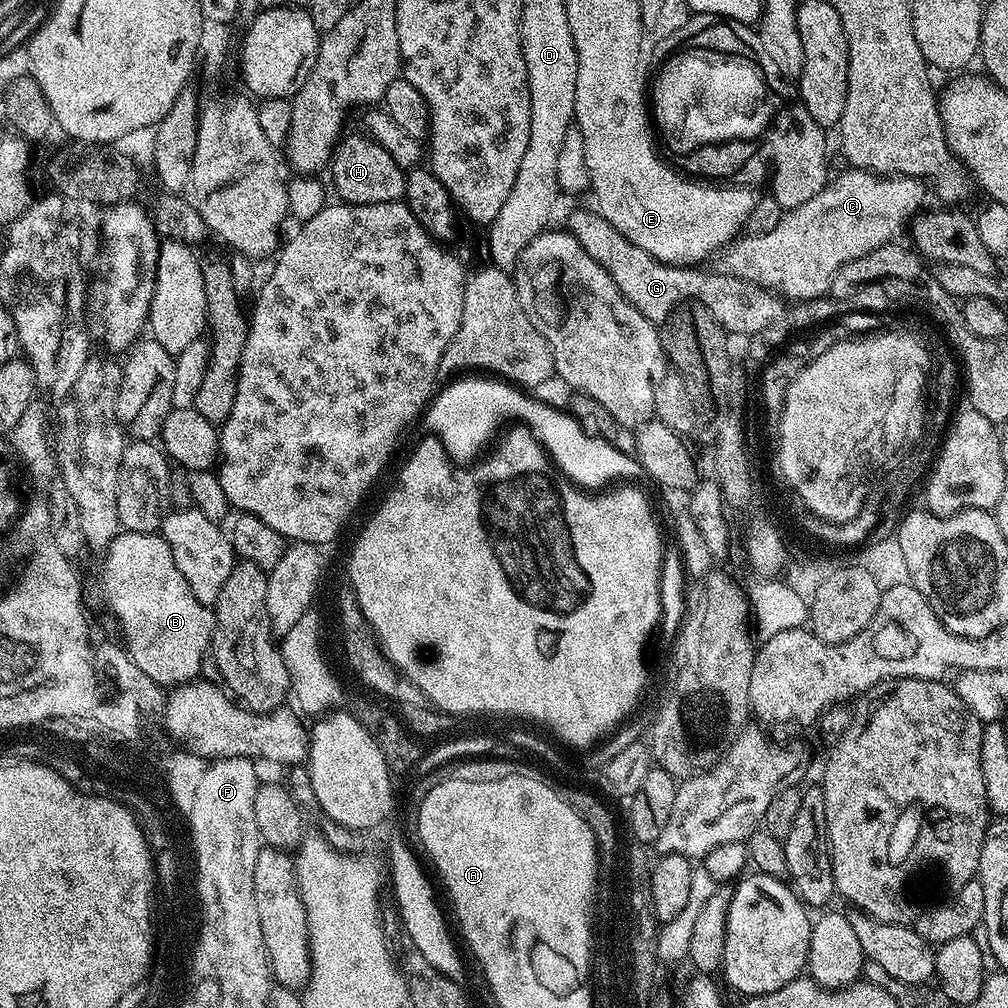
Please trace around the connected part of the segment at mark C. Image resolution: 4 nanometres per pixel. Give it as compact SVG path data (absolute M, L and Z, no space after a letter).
M853 168L846 170L837 177L835 175L809 202L785 211L773 230L745 235L721 249L713 257L713 271L762 285L792 302L825 297L842 266L893 243L898 237L896 235L903 228L905 231L911 225L913 216L925 207L923 179L914 176L877 176L875 172Z

